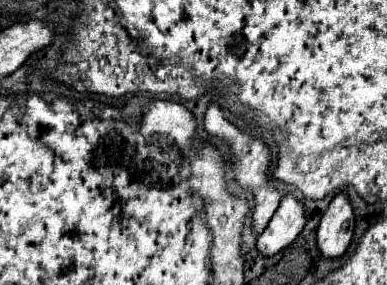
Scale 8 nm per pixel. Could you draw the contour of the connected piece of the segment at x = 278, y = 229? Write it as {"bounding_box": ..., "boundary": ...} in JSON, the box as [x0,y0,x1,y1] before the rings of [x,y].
{"bounding_box":[258,195,306,255],"boundary":[[[284,195],[280,207],[270,219],[268,227],[258,237],[258,251],[262,255],[276,255],[280,249],[288,247],[306,225],[306,209],[292,195]]]}

